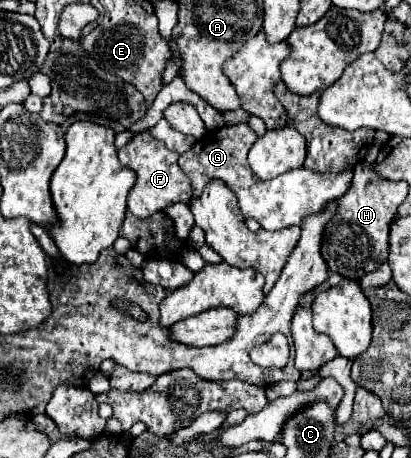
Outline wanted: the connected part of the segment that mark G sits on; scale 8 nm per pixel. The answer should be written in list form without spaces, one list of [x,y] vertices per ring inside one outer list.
[[[246,123],[232,125],[232,127],[220,127],[220,129],[208,131],[202,139],[198,139],[190,147],[190,151],[180,155],[178,163],[184,169],[184,173],[190,177],[192,199],[202,194],[204,181],[222,179],[236,193],[244,217],[256,219],[262,225],[262,229],[266,229],[266,231],[280,231],[290,225],[300,225],[300,221],[306,215],[320,211],[328,201],[338,199],[340,195],[344,195],[348,191],[350,181],[352,181],[352,169],[346,169],[340,175],[322,175],[322,173],[316,173],[310,169],[308,171],[296,169],[296,171],[288,171],[282,177],[276,177],[272,181],[260,181],[252,173],[252,169],[246,161],[246,153],[242,153],[242,149],[250,149],[256,139],[258,139],[258,135]]]

